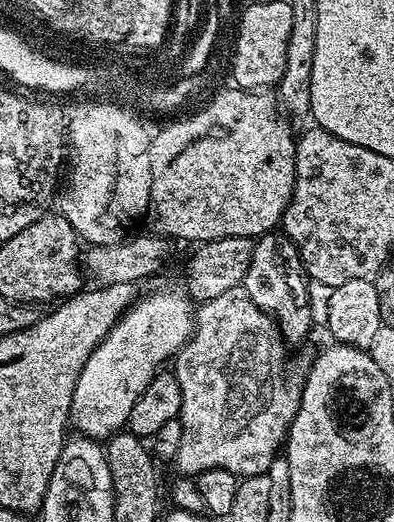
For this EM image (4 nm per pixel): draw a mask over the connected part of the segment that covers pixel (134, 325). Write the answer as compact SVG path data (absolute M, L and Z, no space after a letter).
M162 285L158 290L147 290L119 317L118 323L100 341L99 345L87 359L76 381L75 392L72 393L69 426L77 434L87 439L105 441L111 435L117 435L130 422L132 405L140 401L140 393L148 389L148 385L158 374L162 363L173 360L178 350L190 340L194 331L195 304L181 286L167 287Z

